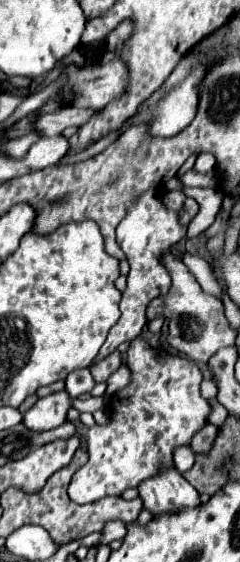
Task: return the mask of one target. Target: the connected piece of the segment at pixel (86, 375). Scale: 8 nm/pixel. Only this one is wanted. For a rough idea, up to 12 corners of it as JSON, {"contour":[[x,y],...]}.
{"contour":[[89,369],[68,375],[65,389],[71,398],[90,392],[95,384]]}

